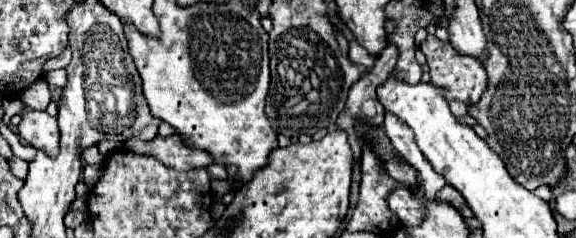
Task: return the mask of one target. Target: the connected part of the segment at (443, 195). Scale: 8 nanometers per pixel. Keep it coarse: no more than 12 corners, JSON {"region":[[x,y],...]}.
{"region":[[450,185],[436,195],[450,203],[464,219],[472,217],[464,197]]}

